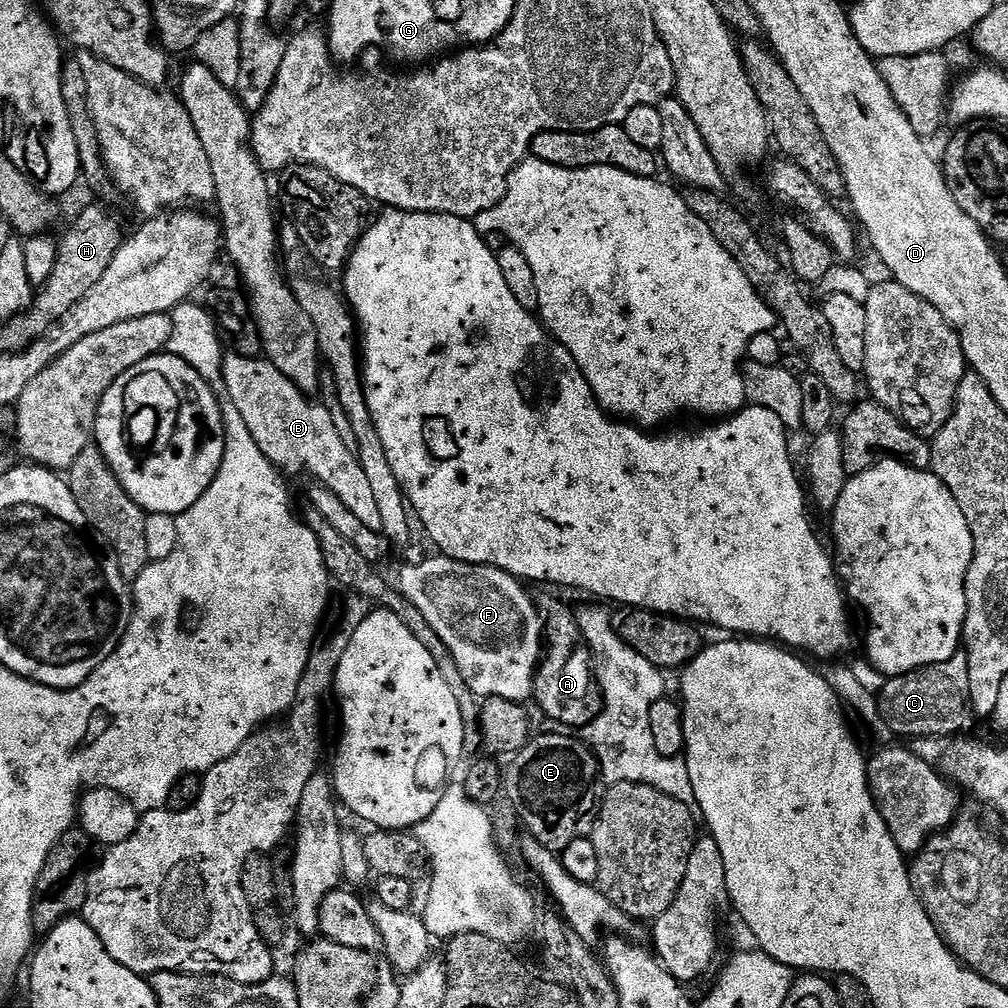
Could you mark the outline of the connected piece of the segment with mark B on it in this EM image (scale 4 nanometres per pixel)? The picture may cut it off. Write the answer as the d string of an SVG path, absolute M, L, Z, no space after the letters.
M231 354L225 355L222 360L222 376L226 381L228 379L228 392L231 404L236 407L238 414L242 414L242 422L246 422L246 430L254 434L254 442L258 442L258 450L268 456L268 460L281 473L300 472L305 468L312 475L313 481L324 484L346 506L350 506L357 518L365 526L370 526L370 530L382 533L381 511L378 510L377 499L374 498L373 491L370 488L369 479L366 478L365 471L360 465L357 453L344 441L344 436L340 433L340 428L336 425L336 420L320 404L315 404L315 399L309 398L305 392L298 390L278 366L271 364L267 358L259 358L252 354Z

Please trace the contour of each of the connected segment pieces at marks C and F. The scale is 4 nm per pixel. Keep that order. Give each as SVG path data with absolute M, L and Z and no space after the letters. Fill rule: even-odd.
M957 654L941 664L931 664L929 668L915 668L901 676L883 681L884 689L878 692L879 709L889 728L897 737L908 736L912 740L925 738L952 738L974 720L972 695L970 694L970 666L967 655Z
M436 554L436 557L424 560L418 564L404 567L400 572L400 582L398 581L399 592L410 600L422 612L426 621L434 628L434 632L442 638L442 642L449 648L450 654L453 655L454 662L460 671L459 679L464 682L465 686L479 698L497 696L498 698L519 698L521 701L528 702L534 696L534 673L542 659L542 641L546 636L546 628L542 623L542 612L536 609L536 604L532 601L532 596L527 592L525 585L511 576L509 572L502 571L498 567L486 564L468 564L458 562L456 559L450 559L443 554Z

